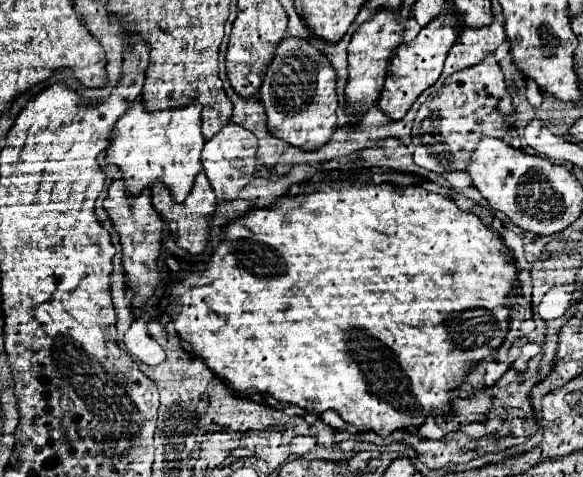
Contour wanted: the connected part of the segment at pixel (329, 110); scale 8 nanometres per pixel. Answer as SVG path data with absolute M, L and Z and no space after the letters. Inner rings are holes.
M286 37L278 45L260 87L260 99L268 115L268 131L304 151L314 151L324 145L338 127L336 71L314 45L300 37Z

